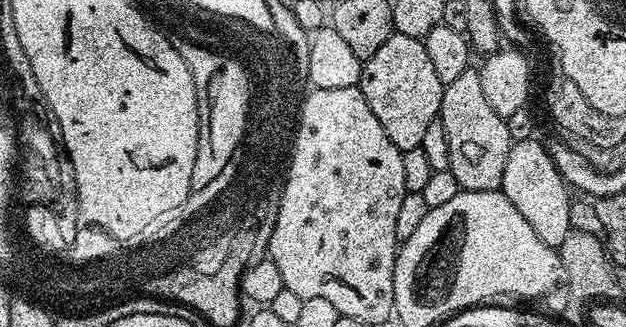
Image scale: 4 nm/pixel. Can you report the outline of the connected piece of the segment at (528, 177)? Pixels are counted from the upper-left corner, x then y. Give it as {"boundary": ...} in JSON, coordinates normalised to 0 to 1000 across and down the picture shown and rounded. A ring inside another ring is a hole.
{"boundary":[[[851,419],[819,434],[815,480],[808,480],[808,529],[802,529],[799,581],[815,615],[815,627],[821,627],[821,639],[827,639],[827,651],[834,651],[840,676],[847,676],[847,700],[853,700],[853,713],[859,713],[859,725],[866,725],[872,749],[893,758],[895,740],[914,703],[911,572],[895,538],[871,440],[859,428],[861,422]]]}

